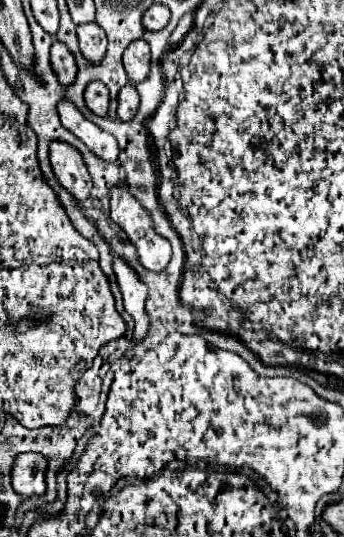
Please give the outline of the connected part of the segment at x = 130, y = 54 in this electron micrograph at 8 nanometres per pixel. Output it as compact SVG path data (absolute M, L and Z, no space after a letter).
M133 41L123 53L123 67L133 85L145 81L151 73L149 45L145 41Z

